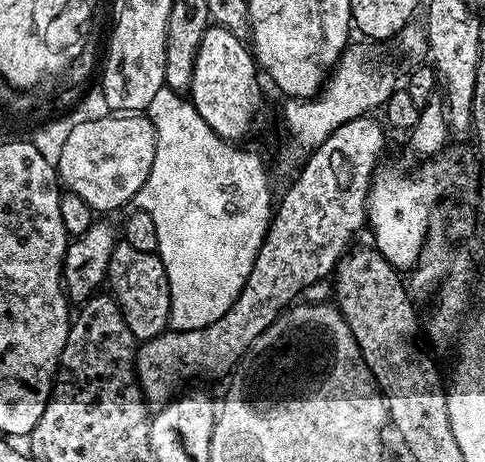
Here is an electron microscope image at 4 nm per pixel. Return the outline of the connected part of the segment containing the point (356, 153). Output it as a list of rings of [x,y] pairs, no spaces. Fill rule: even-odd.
[[[362,115],[358,119],[353,119],[344,125],[340,125],[340,129],[336,129],[336,133],[332,133],[332,137],[328,137],[328,141],[324,141],[320,144],[320,146],[318,146],[317,149],[315,149],[314,152],[312,152],[311,155],[309,155],[301,164],[300,170],[302,170],[302,172],[295,177],[294,184],[292,184],[291,187],[283,193],[282,200],[280,200],[279,203],[277,200],[276,210],[273,212],[270,227],[266,230],[266,239],[262,242],[260,249],[256,253],[256,261],[248,273],[248,277],[246,278],[241,292],[239,293],[236,301],[229,307],[228,310],[225,311],[223,315],[221,315],[221,317],[219,317],[216,321],[209,323],[207,326],[197,327],[192,330],[175,331],[173,329],[167,329],[158,334],[156,337],[145,340],[137,348],[134,365],[138,376],[139,387],[142,388],[143,398],[146,399],[149,404],[161,405],[169,402],[169,399],[174,393],[172,392],[172,389],[176,380],[182,381],[189,376],[196,377],[198,375],[220,377],[226,374],[227,376],[234,367],[237,366],[239,360],[243,358],[246,351],[254,343],[256,337],[259,336],[260,333],[264,333],[264,329],[266,329],[268,325],[274,323],[282,312],[287,310],[287,308],[289,308],[291,304],[299,298],[297,295],[300,294],[305,287],[310,287],[313,283],[320,282],[325,275],[327,278],[327,276],[333,272],[334,268],[337,267],[339,261],[342,259],[342,256],[347,254],[348,248],[351,246],[349,243],[353,241],[354,234],[356,234],[361,227],[363,230],[368,223],[366,218],[366,202],[368,201],[368,193],[370,192],[370,183],[374,180],[374,172],[377,171],[380,166],[380,160],[378,160],[378,158],[381,157],[382,146],[386,143],[386,135],[382,132],[382,129],[384,130],[383,124],[381,122],[379,123],[380,124],[378,124],[377,121],[374,120],[374,117],[371,117],[370,115]]]

